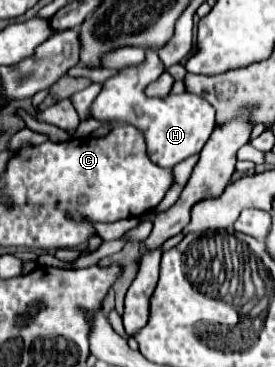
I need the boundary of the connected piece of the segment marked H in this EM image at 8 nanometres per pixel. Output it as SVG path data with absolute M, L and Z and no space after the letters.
M146 49L146 59L140 65L124 67L114 77L110 77L102 83L102 91L100 91L100 95L96 97L96 101L92 105L92 117L100 119L100 121L112 121L112 123L120 123L120 125L140 127L146 135L146 145L150 147L150 161L160 165L160 167L174 167L182 159L202 151L204 143L208 141L208 135L214 131L216 111L206 99L200 99L198 95L170 95L170 97L162 97L162 99L146 97L144 95L146 85L156 81L160 75L162 75L162 61L160 61L158 53L152 51L152 49Z

